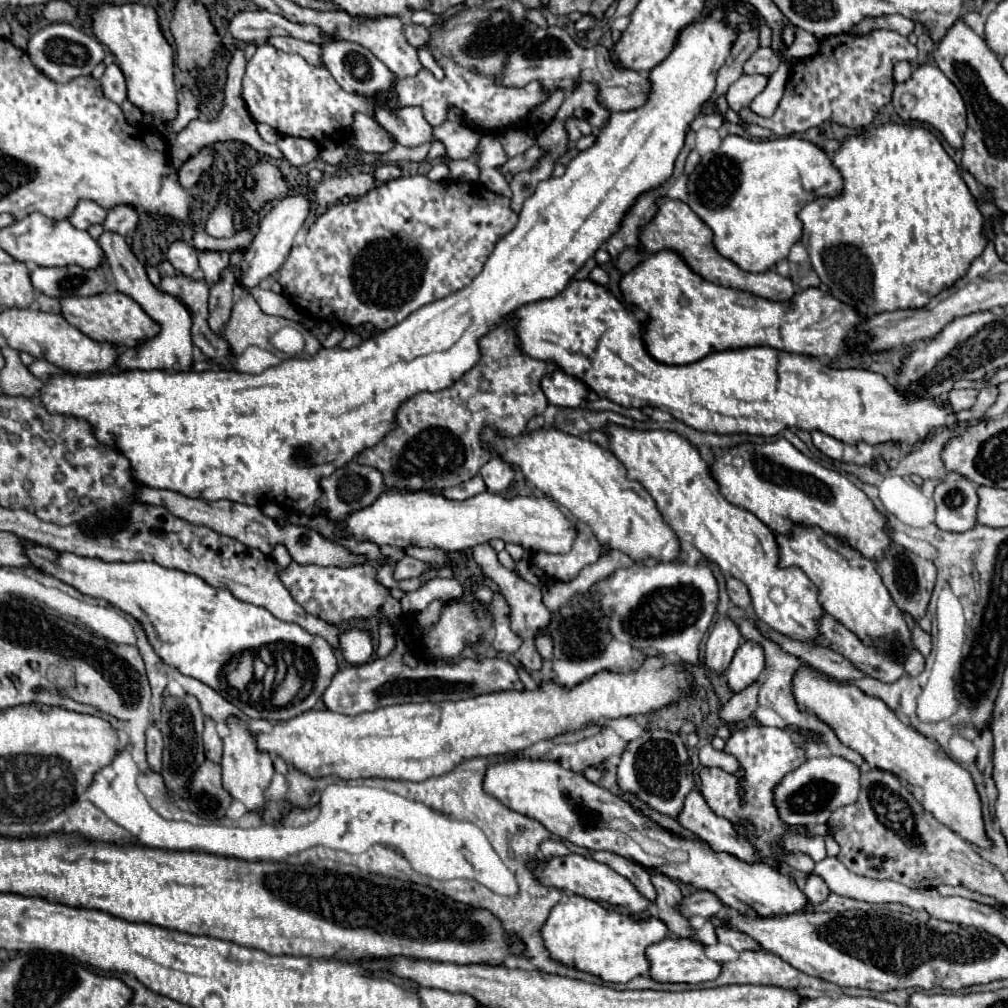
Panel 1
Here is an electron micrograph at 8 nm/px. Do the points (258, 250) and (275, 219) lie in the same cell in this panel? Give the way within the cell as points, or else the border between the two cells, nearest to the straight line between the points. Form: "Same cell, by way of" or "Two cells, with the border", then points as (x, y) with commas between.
Same cell, by way of (271, 236)

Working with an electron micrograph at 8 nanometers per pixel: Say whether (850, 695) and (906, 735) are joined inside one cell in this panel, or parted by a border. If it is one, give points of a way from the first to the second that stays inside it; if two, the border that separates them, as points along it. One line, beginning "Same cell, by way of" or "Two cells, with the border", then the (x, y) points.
Same cell, by way of (879, 708)

